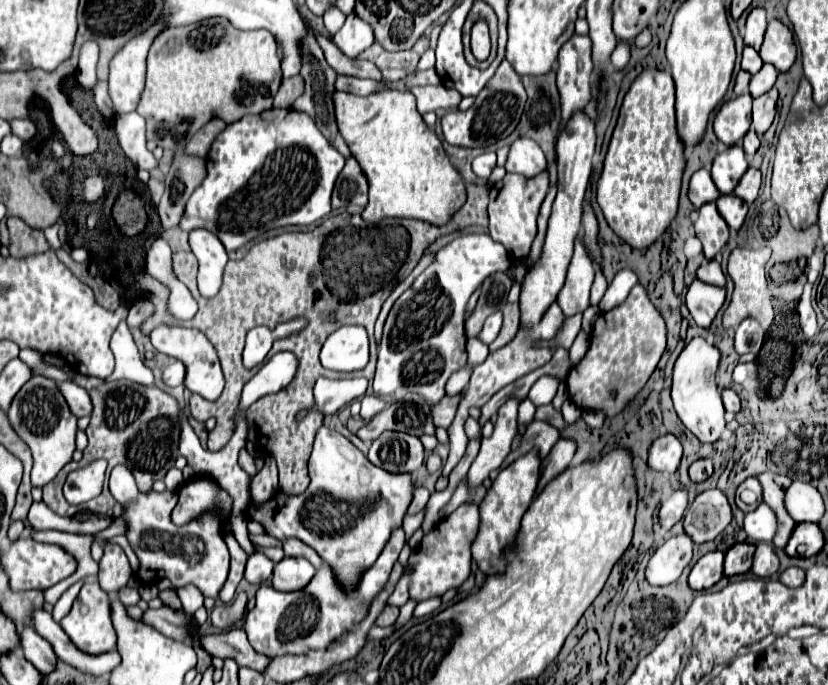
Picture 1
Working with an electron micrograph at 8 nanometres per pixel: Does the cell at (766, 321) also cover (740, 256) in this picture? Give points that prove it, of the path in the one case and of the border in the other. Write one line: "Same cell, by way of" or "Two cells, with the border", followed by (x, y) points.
Same cell, by way of (762, 288)

